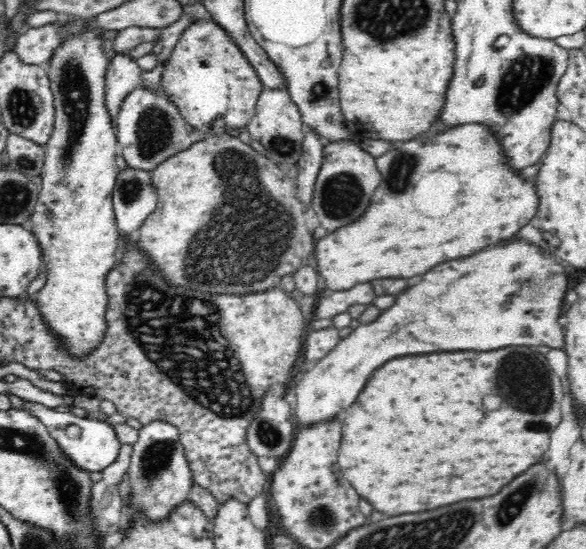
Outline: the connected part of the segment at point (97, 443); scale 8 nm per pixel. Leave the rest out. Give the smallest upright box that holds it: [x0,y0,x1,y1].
[24,401,121,472]

